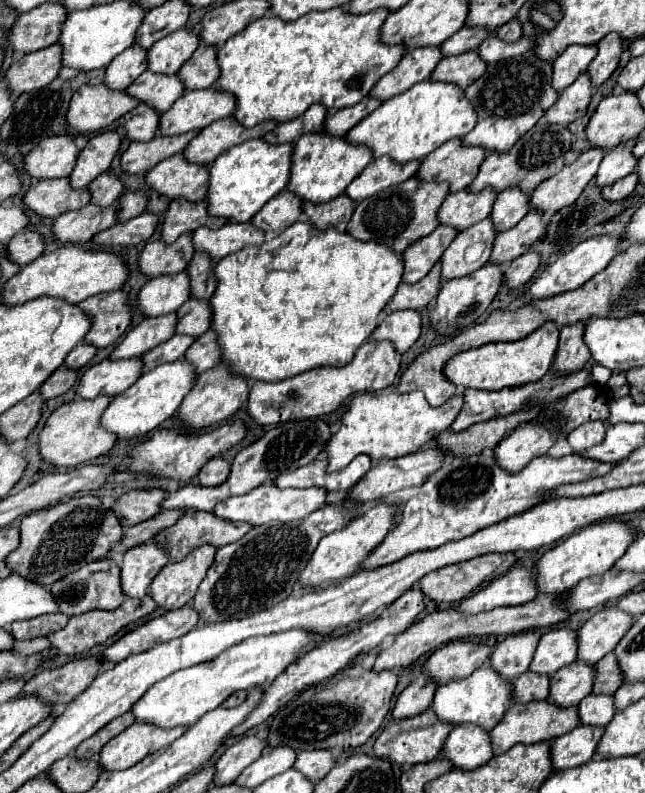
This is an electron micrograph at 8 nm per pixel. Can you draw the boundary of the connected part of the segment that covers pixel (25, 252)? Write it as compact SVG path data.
M21 232L17 234L15 238L9 240L7 244L7 256L19 264L19 266L25 266L29 264L31 260L35 260L37 256L41 256L43 252L43 238L35 232Z

